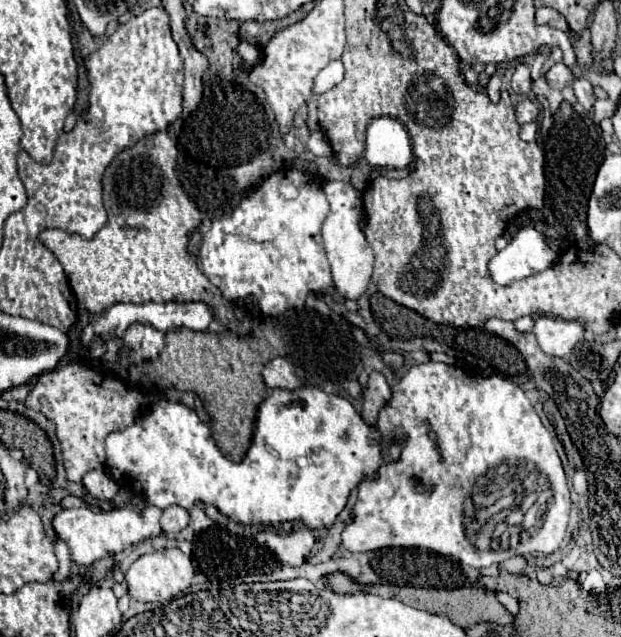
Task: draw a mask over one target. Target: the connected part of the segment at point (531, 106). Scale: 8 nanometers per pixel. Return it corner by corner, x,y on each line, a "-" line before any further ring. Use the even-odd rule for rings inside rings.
523,97
523,99
517,103
517,121
519,121
519,123
535,121
537,115
539,115
539,105
537,105
535,99

